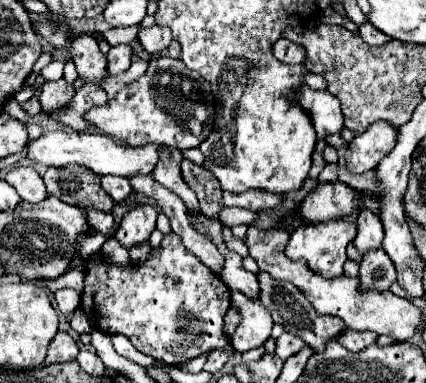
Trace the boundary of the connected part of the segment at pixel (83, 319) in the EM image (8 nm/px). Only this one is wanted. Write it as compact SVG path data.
M78 306L78 308L74 310L74 316L72 316L72 320L70 320L70 326L72 326L72 330L76 330L78 334L82 334L82 332L92 332L92 330L94 330L94 326L92 326L92 322L88 320L86 312L82 310L82 306Z

